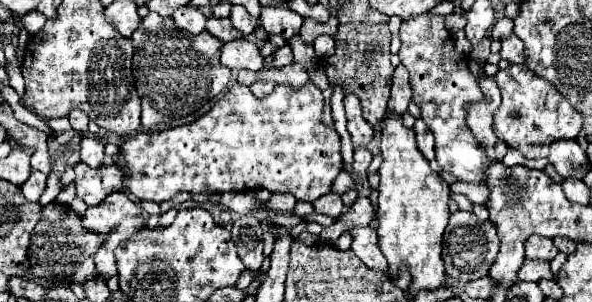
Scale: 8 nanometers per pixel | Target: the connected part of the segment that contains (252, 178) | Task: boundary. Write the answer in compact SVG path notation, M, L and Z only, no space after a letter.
M311 81L295 89L289 85L277 85L271 95L257 99L249 87L235 83L227 95L223 95L211 111L193 123L171 127L161 133L137 133L121 143L121 163L87 167L75 165L77 197L87 205L99 205L107 195L115 191L129 191L139 201L167 201L181 191L189 193L227 193L227 191L257 191L267 189L271 193L291 193L297 201L313 203L317 197L331 191L333 179L341 171L341 139L337 131L323 125L323 93Z

